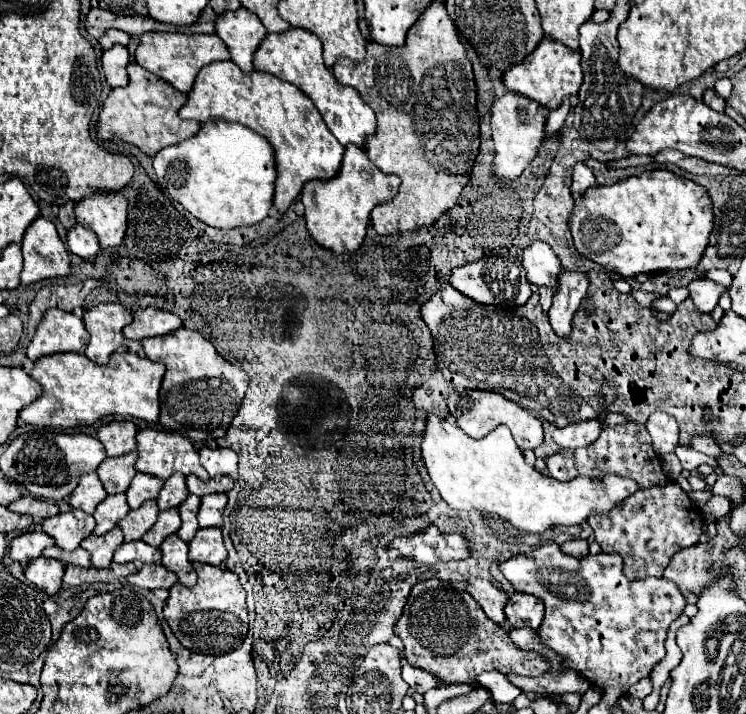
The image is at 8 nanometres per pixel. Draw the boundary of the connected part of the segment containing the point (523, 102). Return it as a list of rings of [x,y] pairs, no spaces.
[[[511,92],[497,98],[491,104],[491,130],[495,142],[495,158],[491,166],[499,180],[515,180],[521,176],[521,172],[535,158],[541,146],[541,140],[545,136],[543,126],[545,126],[545,118],[539,114],[539,104],[533,102],[531,98]]]

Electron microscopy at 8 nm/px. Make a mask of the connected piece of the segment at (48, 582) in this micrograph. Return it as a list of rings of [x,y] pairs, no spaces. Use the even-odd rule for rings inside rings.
[[[39,556],[37,560],[31,560],[25,568],[25,576],[31,584],[35,584],[45,594],[57,594],[61,588],[61,576],[63,576],[63,564]]]

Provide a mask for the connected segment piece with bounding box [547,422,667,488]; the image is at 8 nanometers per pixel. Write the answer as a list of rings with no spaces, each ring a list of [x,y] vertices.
[[[625,424],[625,426],[609,426],[601,432],[601,436],[583,448],[575,450],[559,450],[557,454],[547,458],[549,474],[555,480],[571,480],[575,476],[591,476],[599,478],[605,474],[619,474],[635,480],[641,488],[649,488],[655,484],[665,484],[667,476],[661,470],[661,458],[651,448],[651,436],[643,424]]]

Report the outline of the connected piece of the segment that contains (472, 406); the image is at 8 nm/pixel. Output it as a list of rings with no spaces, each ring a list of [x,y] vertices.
[[[469,390],[469,392],[451,392],[447,398],[447,408],[451,412],[451,416],[457,420],[457,426],[469,434],[471,438],[483,438],[487,436],[487,432],[491,432],[491,428],[505,424],[511,432],[513,438],[517,442],[517,446],[535,450],[541,442],[543,442],[543,428],[541,428],[541,420],[535,418],[533,414],[529,414],[525,408],[521,408],[519,404],[507,400],[503,394],[499,392],[489,392],[489,390]]]

